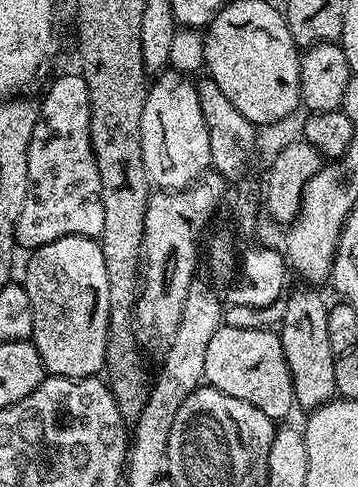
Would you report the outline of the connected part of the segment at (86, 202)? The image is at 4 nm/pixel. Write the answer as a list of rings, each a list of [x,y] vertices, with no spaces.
[[[83,75],[60,76],[39,101],[39,116],[29,146],[29,182],[31,195],[18,218],[16,243],[21,249],[35,250],[63,236],[99,238],[106,222],[102,211],[102,182],[98,178],[96,155],[90,142],[90,94]]]

